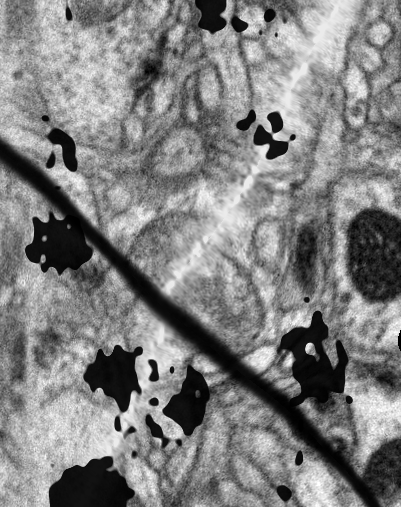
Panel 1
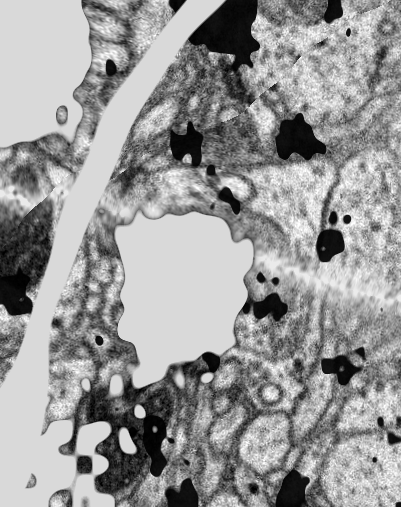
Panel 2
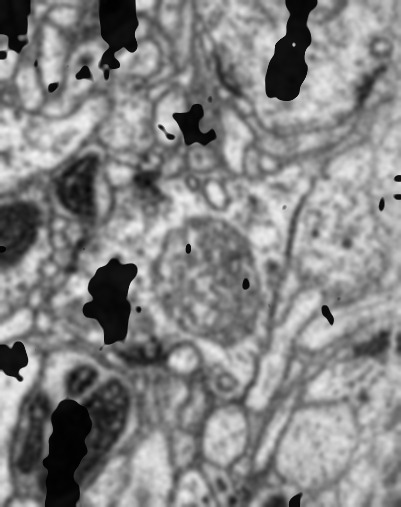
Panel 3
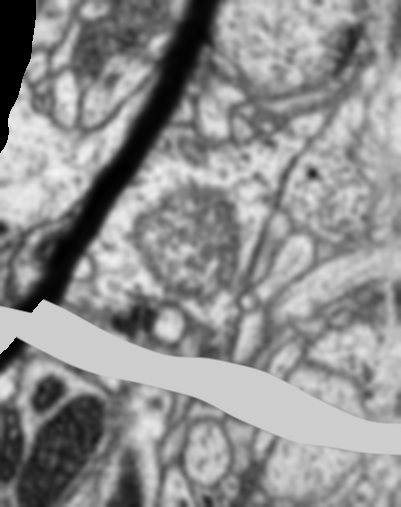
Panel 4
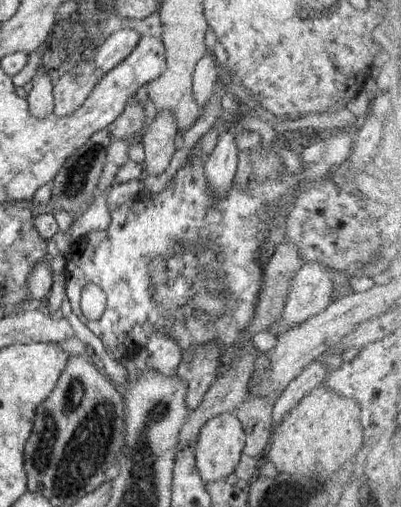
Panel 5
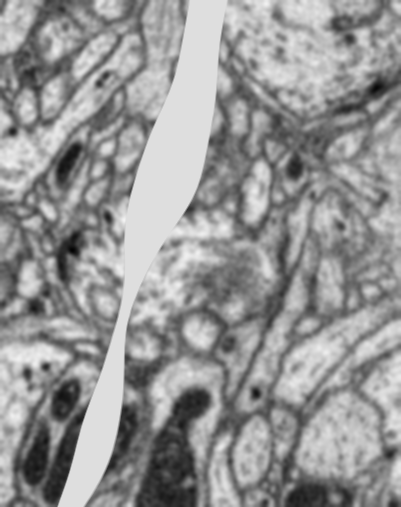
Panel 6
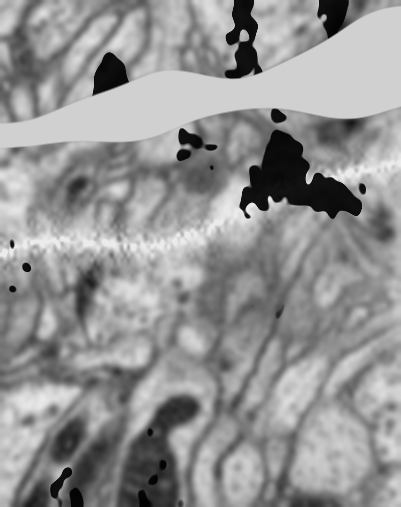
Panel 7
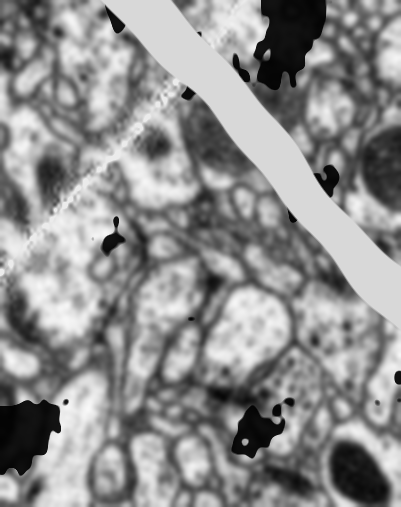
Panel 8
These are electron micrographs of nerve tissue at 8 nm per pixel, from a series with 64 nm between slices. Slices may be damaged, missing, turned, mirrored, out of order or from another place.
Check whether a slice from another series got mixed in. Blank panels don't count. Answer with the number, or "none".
8

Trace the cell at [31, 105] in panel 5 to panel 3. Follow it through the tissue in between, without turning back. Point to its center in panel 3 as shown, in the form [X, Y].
[27, 83]

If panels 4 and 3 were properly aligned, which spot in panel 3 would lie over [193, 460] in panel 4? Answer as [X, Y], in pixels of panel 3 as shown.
[211, 448]

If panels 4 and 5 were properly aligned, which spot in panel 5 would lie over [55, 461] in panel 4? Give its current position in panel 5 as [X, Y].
[85, 452]

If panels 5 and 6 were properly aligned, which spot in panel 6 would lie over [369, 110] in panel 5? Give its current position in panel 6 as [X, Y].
[384, 112]

